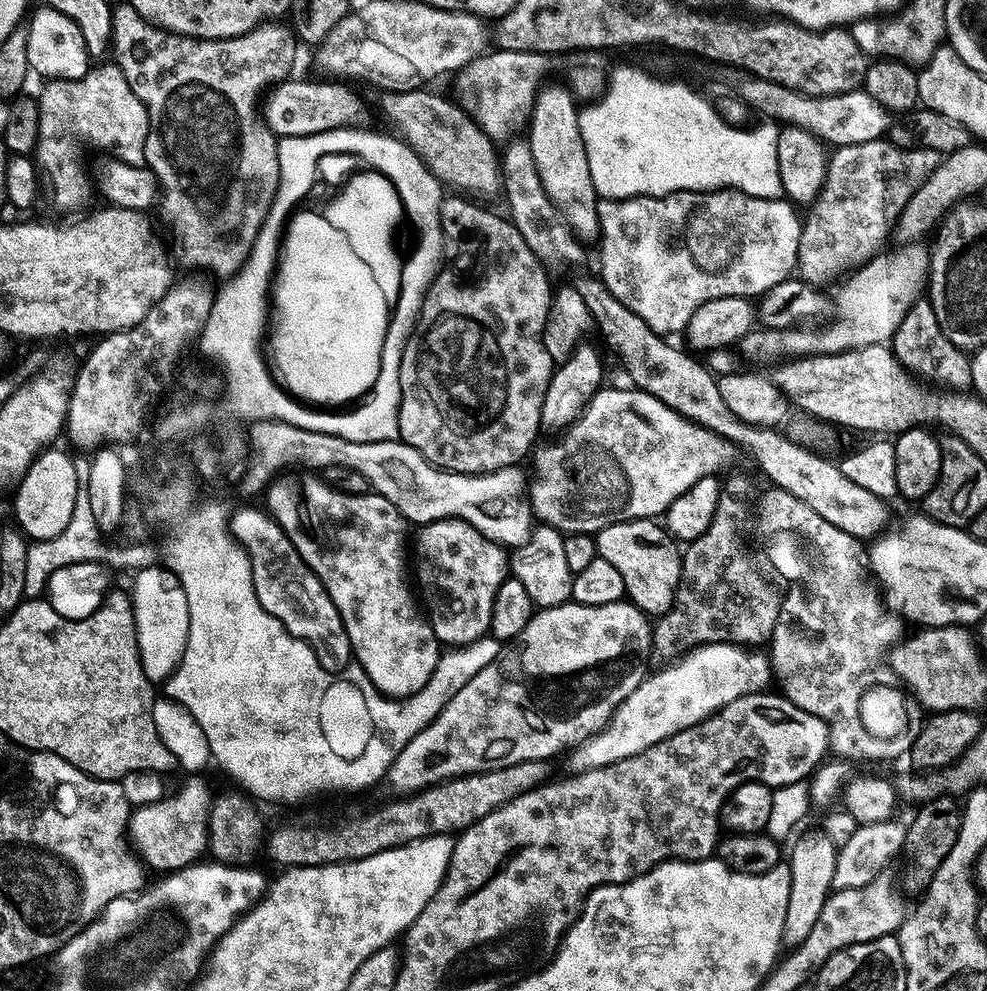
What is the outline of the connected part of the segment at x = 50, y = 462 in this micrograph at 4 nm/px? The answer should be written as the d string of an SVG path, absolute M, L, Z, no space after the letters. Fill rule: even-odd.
M48 448L32 463L15 491L14 512L21 531L33 541L52 540L70 522L77 492L75 459L55 448Z

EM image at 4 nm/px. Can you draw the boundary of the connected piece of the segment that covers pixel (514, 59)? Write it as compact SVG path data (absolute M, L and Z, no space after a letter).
M485 51L455 73L454 99L493 142L511 141L525 131L552 60L551 55L542 52Z

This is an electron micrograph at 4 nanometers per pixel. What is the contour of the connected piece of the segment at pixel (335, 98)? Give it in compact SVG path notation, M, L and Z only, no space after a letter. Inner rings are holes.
M292 78L278 84L268 95L263 107L264 120L268 129L277 137L309 136L323 137L335 128L351 129L368 116L368 108L361 96L351 85L338 80L308 82Z

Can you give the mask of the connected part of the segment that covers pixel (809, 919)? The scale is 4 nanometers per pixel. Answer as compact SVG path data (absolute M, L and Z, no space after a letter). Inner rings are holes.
M823 829L802 835L794 844L788 857L791 866L790 899L786 906L786 919L783 922L782 942L789 949L796 949L810 936L818 915L828 895L831 895L834 878L834 866L837 864L838 846L830 840Z

